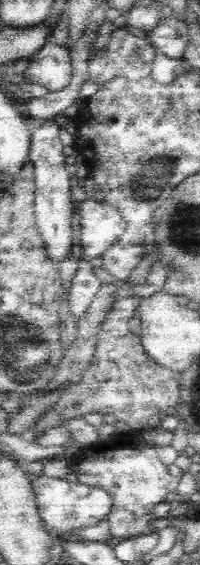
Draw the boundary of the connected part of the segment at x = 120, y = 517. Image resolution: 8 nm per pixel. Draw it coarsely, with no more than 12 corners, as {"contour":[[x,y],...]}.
{"contour":[[100,441],[69,465],[112,498],[105,520],[119,540],[148,523],[178,477],[153,447]]}

